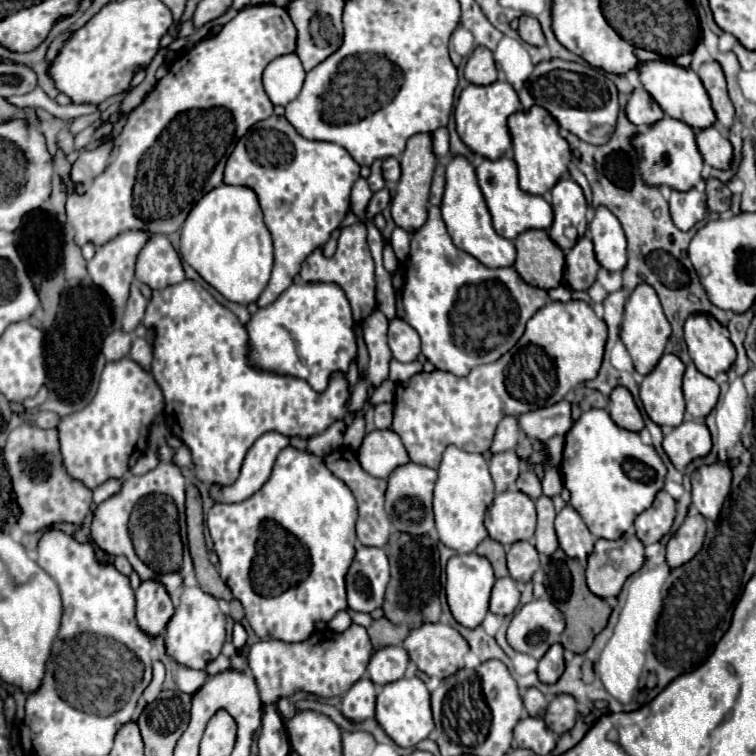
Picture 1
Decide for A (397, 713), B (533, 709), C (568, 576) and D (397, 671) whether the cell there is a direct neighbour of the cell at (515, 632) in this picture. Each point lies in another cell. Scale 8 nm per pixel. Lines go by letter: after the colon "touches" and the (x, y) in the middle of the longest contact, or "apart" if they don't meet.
A: apart
B: apart
C: touches (563, 617)
D: apart

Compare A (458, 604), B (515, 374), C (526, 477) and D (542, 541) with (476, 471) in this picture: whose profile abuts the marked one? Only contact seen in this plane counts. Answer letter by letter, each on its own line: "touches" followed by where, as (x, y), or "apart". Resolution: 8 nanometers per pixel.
A: touches (466, 553)
B: touches (461, 449)
C: apart
D: apart

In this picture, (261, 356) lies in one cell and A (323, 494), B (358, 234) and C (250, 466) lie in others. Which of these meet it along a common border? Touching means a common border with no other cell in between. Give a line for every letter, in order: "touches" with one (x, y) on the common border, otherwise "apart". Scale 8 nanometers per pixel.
A: apart
B: touches (339, 287)
C: apart

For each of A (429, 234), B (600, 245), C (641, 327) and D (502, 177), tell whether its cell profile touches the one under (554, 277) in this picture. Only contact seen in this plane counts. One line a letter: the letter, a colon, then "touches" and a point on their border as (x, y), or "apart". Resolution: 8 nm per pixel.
A: touches (525, 281)
B: apart
C: apart
D: touches (531, 229)

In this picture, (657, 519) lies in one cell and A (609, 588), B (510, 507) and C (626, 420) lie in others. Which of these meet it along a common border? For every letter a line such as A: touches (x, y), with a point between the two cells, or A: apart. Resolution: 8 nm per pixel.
A: touches (638, 537)
B: apart
C: apart

